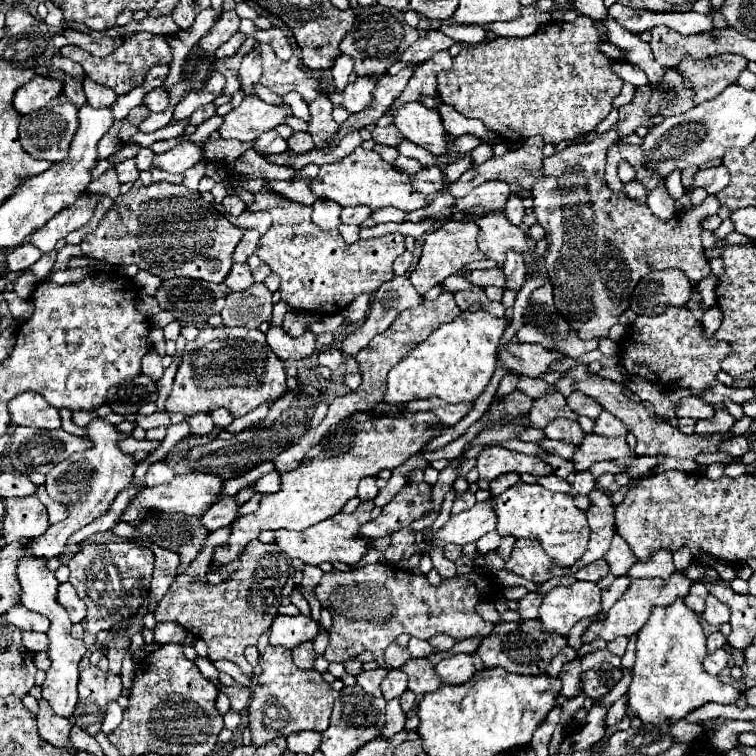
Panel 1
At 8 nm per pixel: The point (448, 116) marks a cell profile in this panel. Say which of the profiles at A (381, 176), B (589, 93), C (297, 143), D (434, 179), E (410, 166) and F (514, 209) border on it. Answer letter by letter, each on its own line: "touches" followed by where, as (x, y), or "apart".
A: apart
B: touches (473, 118)
C: apart
D: apart
E: apart
F: apart

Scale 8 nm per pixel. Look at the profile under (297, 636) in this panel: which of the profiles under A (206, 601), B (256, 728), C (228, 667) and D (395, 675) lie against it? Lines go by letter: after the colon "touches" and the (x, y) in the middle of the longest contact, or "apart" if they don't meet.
A: touches (273, 619)
B: touches (280, 646)
C: apart
D: apart

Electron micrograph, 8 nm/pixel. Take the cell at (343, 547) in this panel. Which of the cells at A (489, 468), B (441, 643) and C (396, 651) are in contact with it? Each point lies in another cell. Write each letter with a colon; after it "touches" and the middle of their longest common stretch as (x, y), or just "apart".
A: apart
B: apart
C: apart

